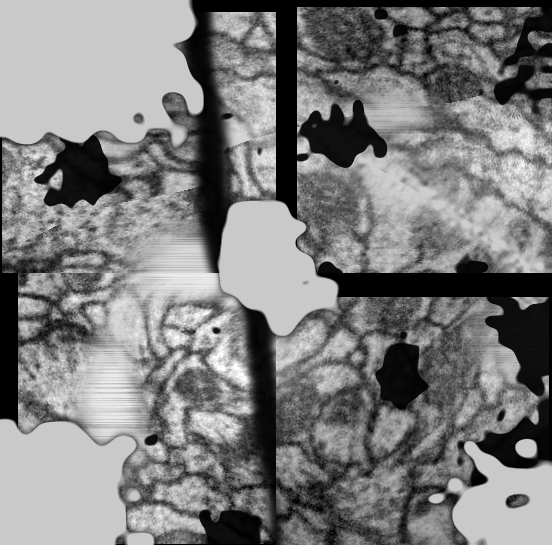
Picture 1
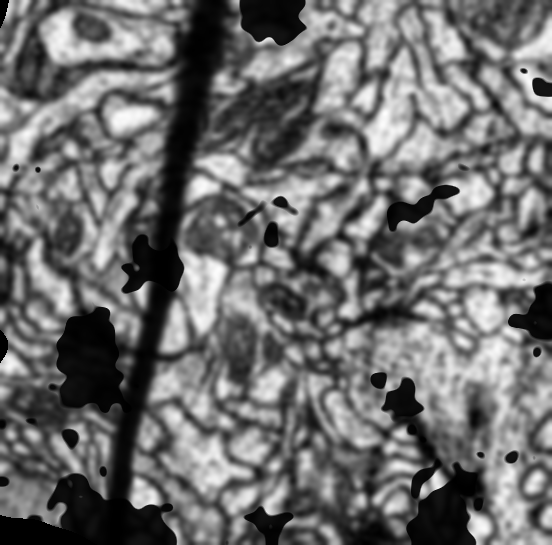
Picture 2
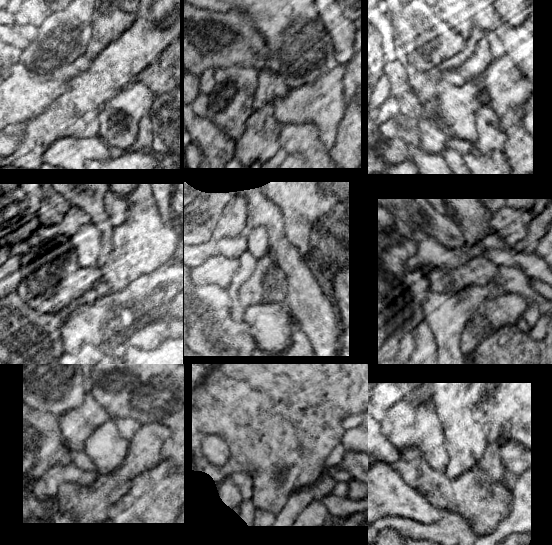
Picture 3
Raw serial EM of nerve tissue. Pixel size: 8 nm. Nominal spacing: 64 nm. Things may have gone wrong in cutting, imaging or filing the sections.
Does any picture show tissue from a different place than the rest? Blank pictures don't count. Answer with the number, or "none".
none

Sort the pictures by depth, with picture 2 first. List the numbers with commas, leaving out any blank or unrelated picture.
2, 3, 1

